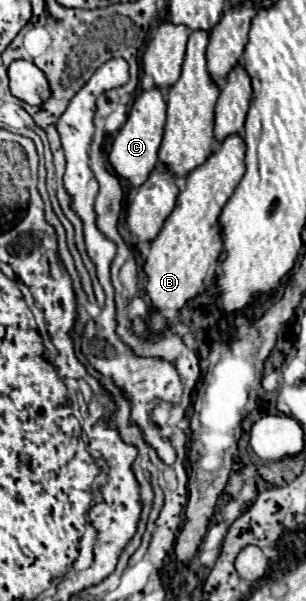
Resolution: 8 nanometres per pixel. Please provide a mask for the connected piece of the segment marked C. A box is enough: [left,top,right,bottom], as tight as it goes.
[109,88,165,188]

